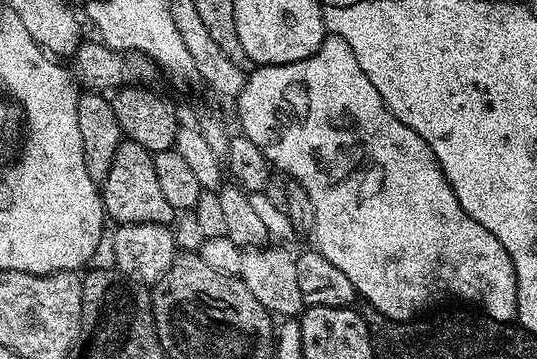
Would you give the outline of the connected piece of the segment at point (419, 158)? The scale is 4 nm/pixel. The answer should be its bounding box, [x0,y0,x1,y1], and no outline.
[234,35,516,319]

